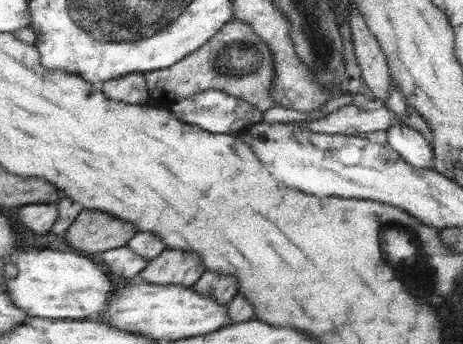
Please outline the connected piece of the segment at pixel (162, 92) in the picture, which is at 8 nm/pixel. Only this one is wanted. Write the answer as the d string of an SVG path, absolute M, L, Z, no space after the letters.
M231 20L228 24L221 26L221 29L215 33L201 48L189 53L189 56L183 57L175 65L168 69L153 70L143 72L145 84L148 87L149 97L156 103L170 103L177 98L189 98L197 92L203 90L217 90L246 101L249 106L262 113L275 106L273 96L269 94L269 89L273 87L273 54L269 52L269 46L260 40L257 34L253 34L253 28L247 22Z

